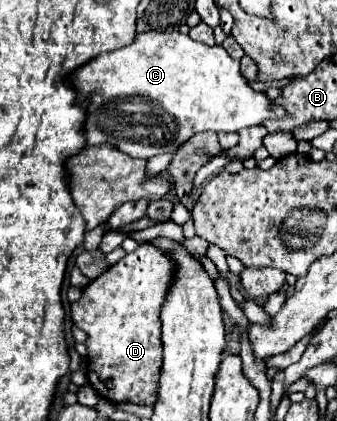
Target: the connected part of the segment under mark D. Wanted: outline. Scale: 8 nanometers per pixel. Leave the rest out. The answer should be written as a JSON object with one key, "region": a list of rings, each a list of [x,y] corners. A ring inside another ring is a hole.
{"region":[[[141,243],[133,253],[127,253],[117,265],[109,267],[97,279],[93,279],[79,301],[71,305],[71,321],[75,327],[87,333],[87,379],[101,399],[111,403],[137,403],[155,405],[159,387],[159,369],[163,365],[163,345],[161,345],[161,321],[159,311],[163,297],[173,281],[175,265],[171,255],[153,247],[151,243]]]}

